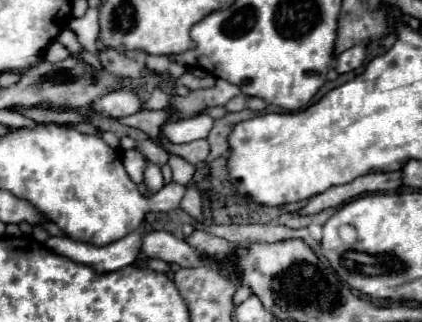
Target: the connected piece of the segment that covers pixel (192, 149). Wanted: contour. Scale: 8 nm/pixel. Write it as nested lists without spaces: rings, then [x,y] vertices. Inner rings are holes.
[[[159,133],[159,143],[161,147],[171,153],[171,155],[177,155],[177,157],[183,157],[185,161],[189,161],[191,165],[199,165],[207,159],[209,155],[209,143],[205,139],[199,139],[199,141],[191,141],[191,143],[183,143],[183,145],[175,145],[171,143],[163,133]]]

